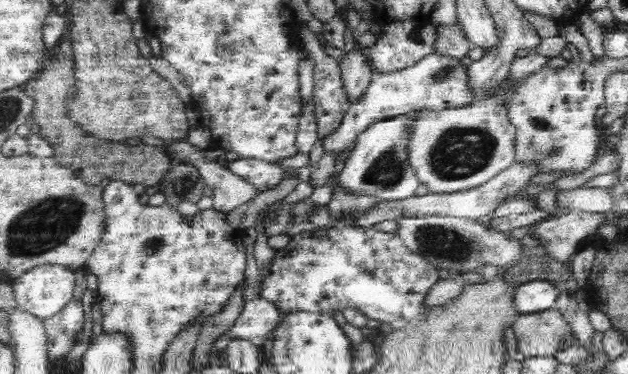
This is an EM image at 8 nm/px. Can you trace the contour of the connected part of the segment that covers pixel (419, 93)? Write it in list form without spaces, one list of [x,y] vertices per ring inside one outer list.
[[[427,55],[427,58],[421,59],[415,66],[407,67],[407,70],[388,75],[374,74],[371,86],[365,95],[361,95],[359,103],[351,105],[343,116],[341,125],[323,139],[323,148],[325,151],[333,151],[337,157],[341,149],[351,145],[377,122],[423,110],[438,112],[467,107],[479,99],[479,96],[473,96],[473,89],[468,66],[449,55]]]

